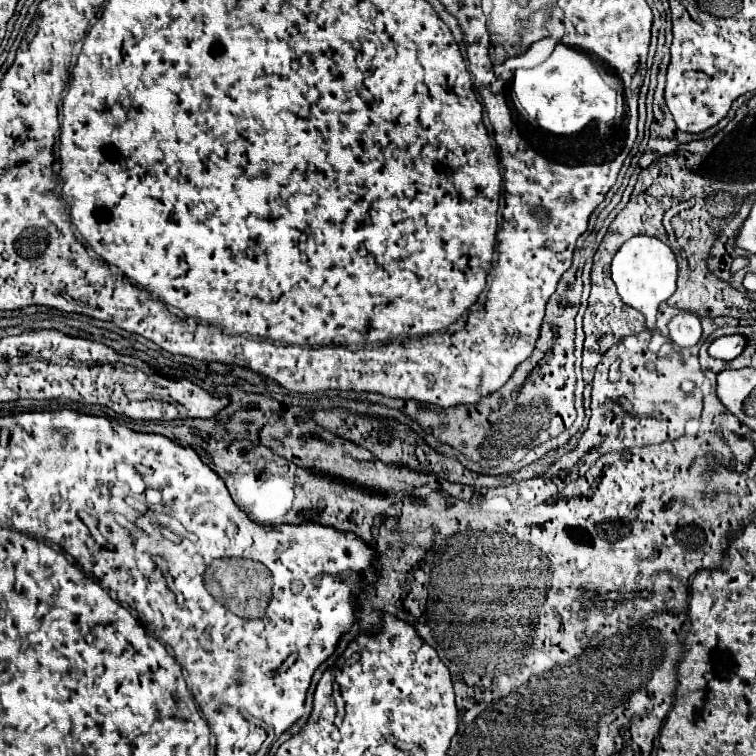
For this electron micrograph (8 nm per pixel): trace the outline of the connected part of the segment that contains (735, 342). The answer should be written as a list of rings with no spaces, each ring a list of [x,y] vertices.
[[[734,333],[734,335],[724,335],[724,337],[718,337],[710,347],[708,347],[708,353],[712,357],[718,357],[718,359],[724,359],[724,361],[732,361],[736,357],[742,355],[742,351],[746,349],[748,345],[748,337],[746,335],[740,335],[740,333]]]

